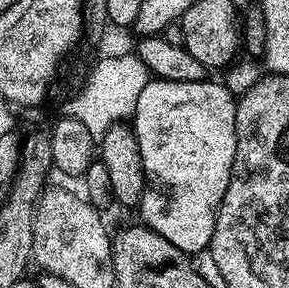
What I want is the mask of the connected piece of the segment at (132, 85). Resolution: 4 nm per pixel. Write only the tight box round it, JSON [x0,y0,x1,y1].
[64,53,150,140]

